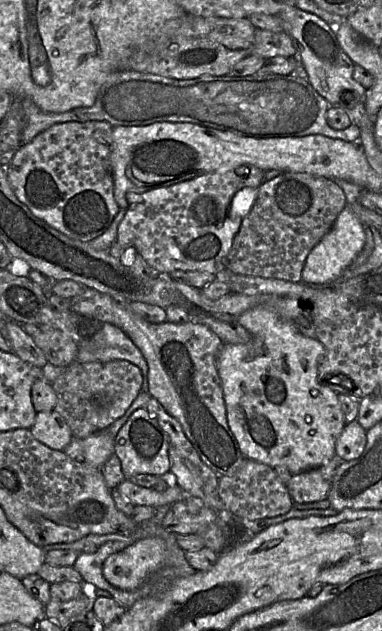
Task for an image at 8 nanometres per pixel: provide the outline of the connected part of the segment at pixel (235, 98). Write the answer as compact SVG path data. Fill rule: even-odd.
M123 71L110 76L101 86L97 99L91 107L76 108L63 113L41 111L31 100L22 100L27 124L22 134L23 145L57 123L64 122L107 122L112 127L148 126L155 123L193 123L221 130L231 130L244 135L306 136L321 134L347 142L356 143L361 130L352 124L341 130L331 128L326 119L326 112L332 105L322 97L309 83L307 78L295 74L280 75L270 73L258 76L257 73L237 77L230 74L223 76L202 76L195 79L178 80L160 75Z

